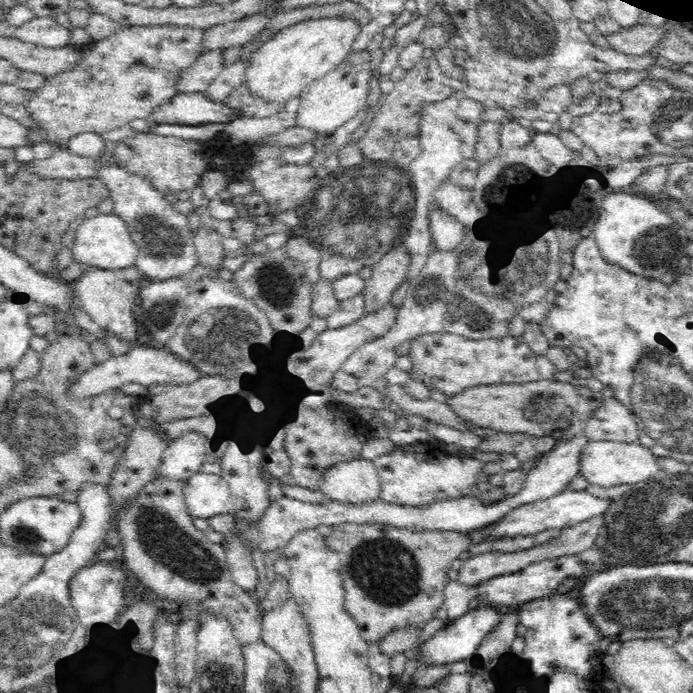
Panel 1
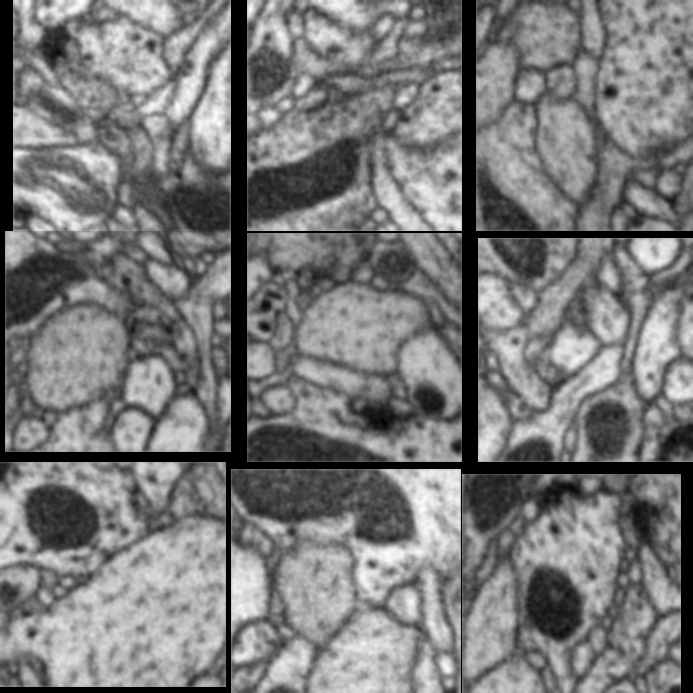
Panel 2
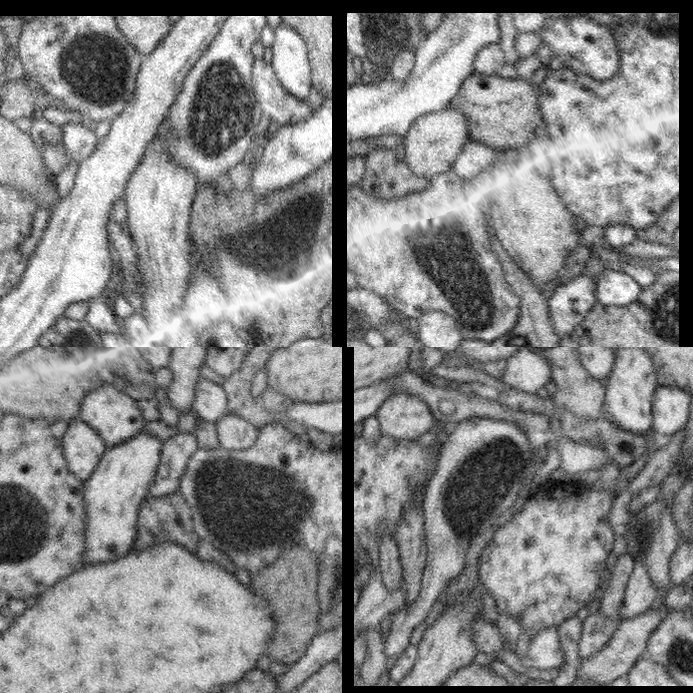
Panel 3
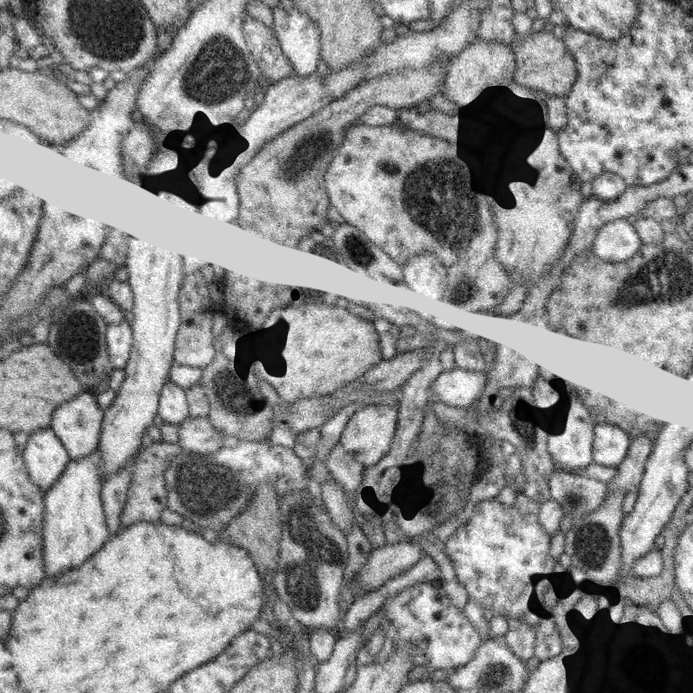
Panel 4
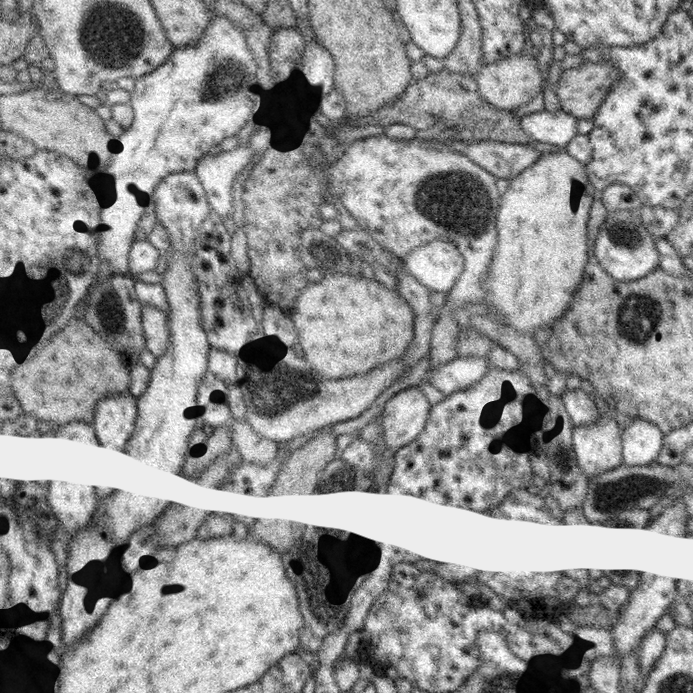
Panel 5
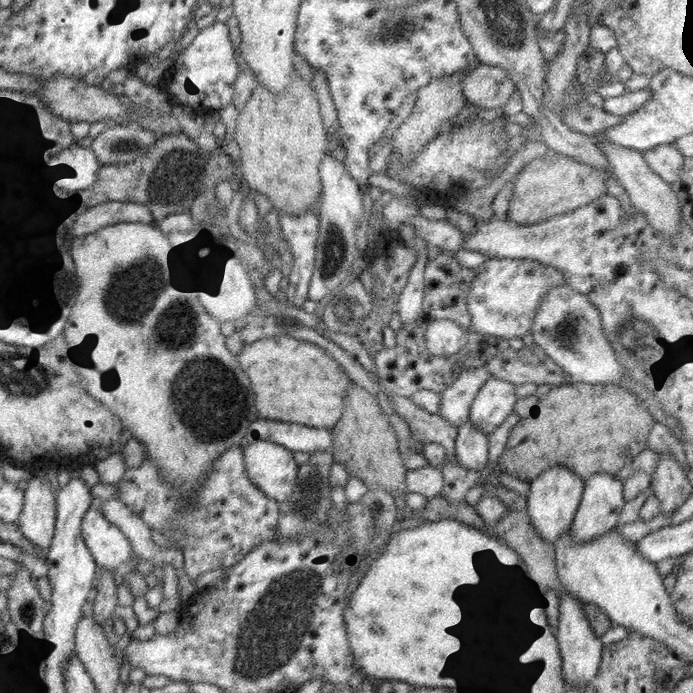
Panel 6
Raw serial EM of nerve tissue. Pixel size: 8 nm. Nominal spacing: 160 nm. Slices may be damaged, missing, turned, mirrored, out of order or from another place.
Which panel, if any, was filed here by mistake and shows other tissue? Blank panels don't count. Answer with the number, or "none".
1

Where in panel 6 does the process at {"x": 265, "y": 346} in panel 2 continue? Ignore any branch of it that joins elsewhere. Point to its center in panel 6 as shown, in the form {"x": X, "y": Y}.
{"x": 469, "y": 446}

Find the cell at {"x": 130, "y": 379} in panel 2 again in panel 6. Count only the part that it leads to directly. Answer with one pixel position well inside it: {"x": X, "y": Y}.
{"x": 553, "y": 496}

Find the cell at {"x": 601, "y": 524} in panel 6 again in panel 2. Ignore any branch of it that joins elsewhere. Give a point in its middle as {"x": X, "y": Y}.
{"x": 133, "y": 430}

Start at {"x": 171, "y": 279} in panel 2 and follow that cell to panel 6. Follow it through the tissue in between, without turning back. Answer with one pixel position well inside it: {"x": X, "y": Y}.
{"x": 490, "y": 406}

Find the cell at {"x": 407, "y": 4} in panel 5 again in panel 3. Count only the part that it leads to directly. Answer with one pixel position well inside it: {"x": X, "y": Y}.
{"x": 351, "y": 26}

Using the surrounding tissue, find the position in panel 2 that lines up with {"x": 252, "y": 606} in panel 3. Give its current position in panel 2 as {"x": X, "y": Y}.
{"x": 282, "y": 559}

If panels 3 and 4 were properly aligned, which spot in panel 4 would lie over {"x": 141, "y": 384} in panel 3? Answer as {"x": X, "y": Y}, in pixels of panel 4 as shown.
{"x": 104, "y": 382}

